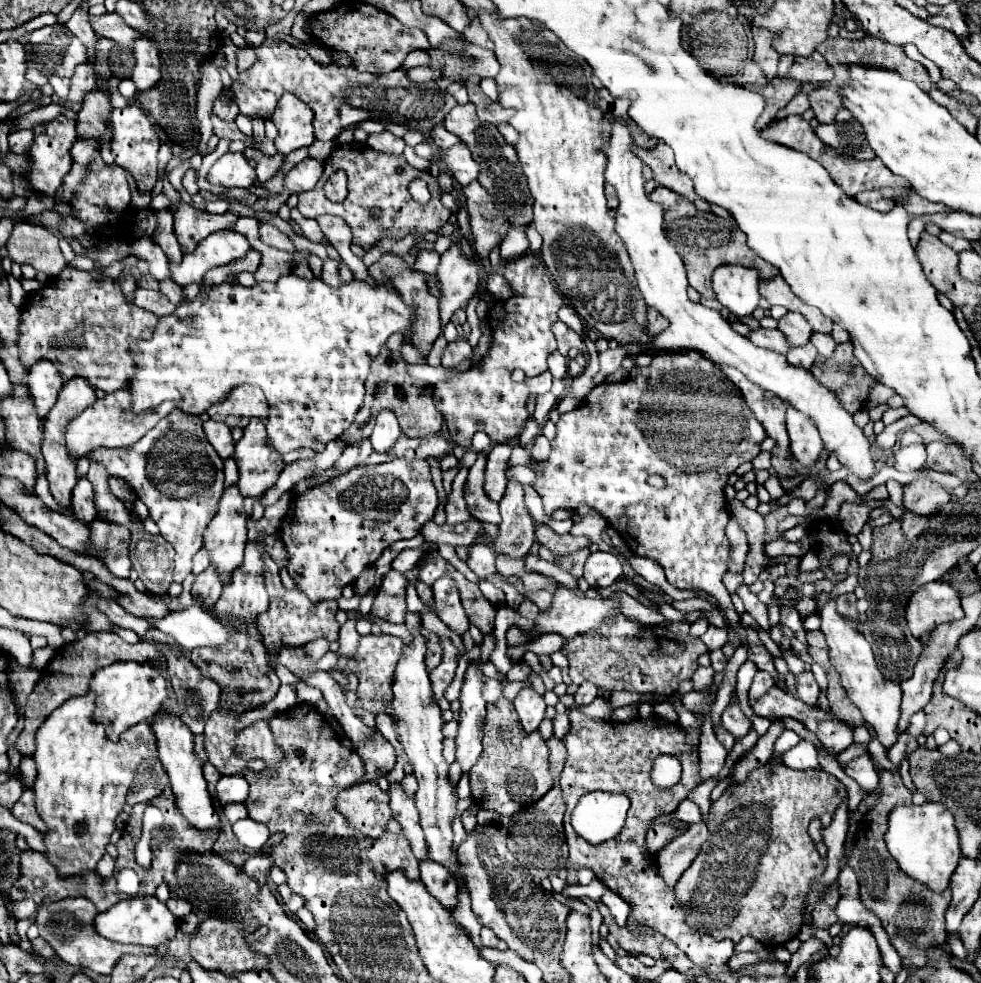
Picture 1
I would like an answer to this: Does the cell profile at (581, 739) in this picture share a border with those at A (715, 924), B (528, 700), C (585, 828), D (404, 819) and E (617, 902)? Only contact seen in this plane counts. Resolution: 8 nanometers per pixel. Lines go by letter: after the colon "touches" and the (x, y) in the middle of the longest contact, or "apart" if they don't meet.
A: touches (695, 927)
B: apart
C: touches (621, 827)
D: apart
E: touches (625, 902)

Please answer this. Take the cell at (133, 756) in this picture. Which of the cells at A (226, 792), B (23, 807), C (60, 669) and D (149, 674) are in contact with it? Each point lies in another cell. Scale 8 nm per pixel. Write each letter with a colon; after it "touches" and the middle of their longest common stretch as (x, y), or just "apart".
A: apart
B: touches (37, 810)
C: touches (60, 706)
D: touches (104, 723)

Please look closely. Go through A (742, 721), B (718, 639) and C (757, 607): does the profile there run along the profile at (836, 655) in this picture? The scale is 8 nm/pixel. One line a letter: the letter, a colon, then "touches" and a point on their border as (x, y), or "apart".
A: apart
B: apart
C: apart

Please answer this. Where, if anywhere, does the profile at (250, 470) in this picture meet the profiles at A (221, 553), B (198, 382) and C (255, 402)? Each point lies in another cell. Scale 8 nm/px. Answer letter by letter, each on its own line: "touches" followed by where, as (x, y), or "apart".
A: touches (239, 491)
B: touches (269, 440)
C: touches (254, 418)

